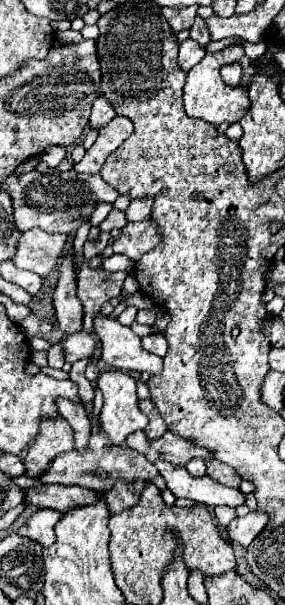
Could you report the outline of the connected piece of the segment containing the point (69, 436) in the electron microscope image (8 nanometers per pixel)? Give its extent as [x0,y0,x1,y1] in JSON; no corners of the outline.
[25,417,75,479]

